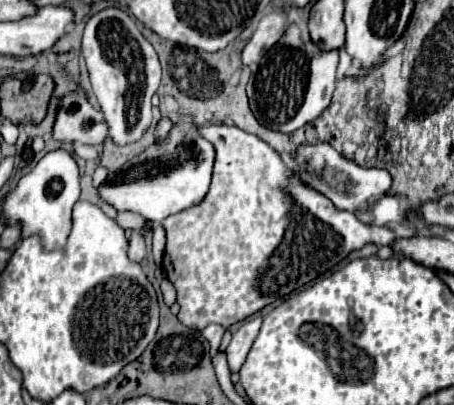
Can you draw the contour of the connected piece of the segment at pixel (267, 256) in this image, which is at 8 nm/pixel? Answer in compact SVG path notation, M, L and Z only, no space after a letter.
M202 125L198 127L198 133L210 141L214 145L214 151L216 151L216 161L214 161L214 173L212 173L212 185L210 185L210 191L206 193L206 197L202 199L202 203L198 205L192 205L176 215L170 215L162 221L164 229L166 229L166 253L164 253L164 261L162 261L162 269L166 273L166 277L172 281L172 285L176 287L178 291L178 305L180 305L180 313L178 313L178 319L192 327L192 329L204 329L206 325L210 323L218 323L222 327L230 327L232 323L238 323L242 319L246 319L248 315L260 311L262 307L270 305L272 301L276 301L278 297L286 297L288 293L292 293L294 289L302 287L302 285L308 285L310 281L314 281L318 275L326 273L328 269L332 269L334 265L338 265L350 251L354 249L360 249L364 243L376 243L376 245L392 245L396 241L396 235L388 229L388 227L368 227L364 225L362 221L356 219L354 213L348 213L348 211L336 211L332 201L328 201L324 195L316 193L314 189L306 187L290 169L288 165L280 159L280 155L266 143L262 141L260 137L256 135L250 135L246 131L242 131L240 127L232 127L232 125Z

